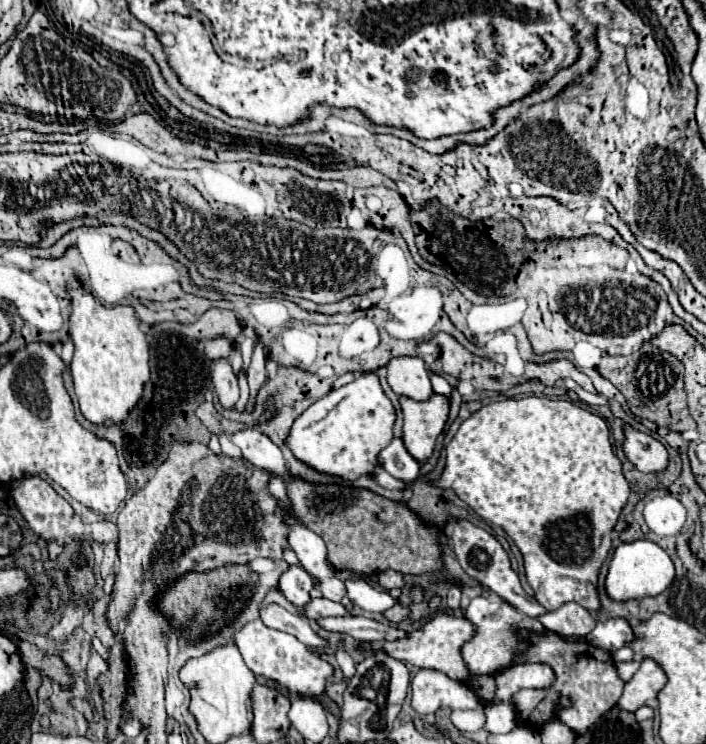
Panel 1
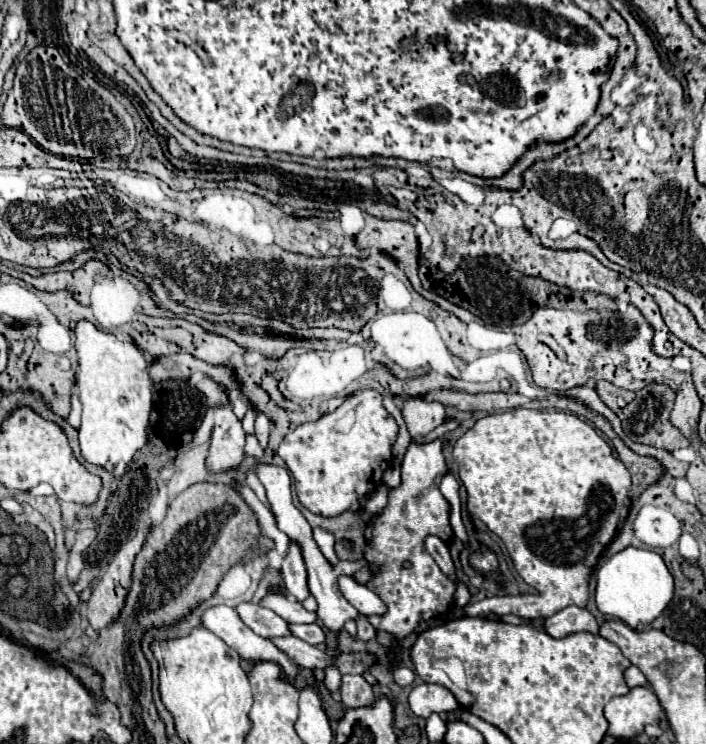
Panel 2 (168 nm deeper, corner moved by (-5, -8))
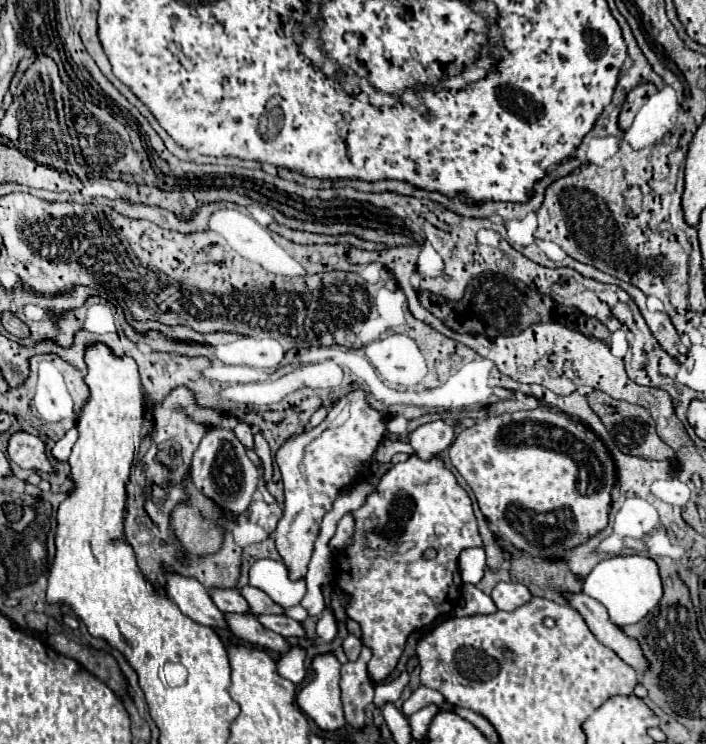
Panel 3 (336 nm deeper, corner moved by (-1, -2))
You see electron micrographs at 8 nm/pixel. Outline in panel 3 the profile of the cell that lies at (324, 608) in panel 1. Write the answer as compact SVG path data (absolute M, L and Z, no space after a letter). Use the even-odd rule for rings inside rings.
M246 585L242 589L242 595L244 599L248 601L248 605L252 607L252 615L262 615L262 613L274 613L274 615L282 615L284 613L284 607L280 607L276 601L272 601L264 591L252 587L252 585Z

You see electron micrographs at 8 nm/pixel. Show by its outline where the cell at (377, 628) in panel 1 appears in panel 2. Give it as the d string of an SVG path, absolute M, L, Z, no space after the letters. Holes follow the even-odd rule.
M288 625L288 629L290 629L290 633L294 635L294 637L298 637L298 639L304 639L306 643L310 643L310 645L318 645L318 643L324 643L324 639L326 639L326 633L324 633L324 629L320 629L318 625Z

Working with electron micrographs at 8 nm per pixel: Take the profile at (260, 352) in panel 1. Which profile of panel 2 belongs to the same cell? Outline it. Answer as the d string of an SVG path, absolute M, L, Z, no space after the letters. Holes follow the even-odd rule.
M256 413L256 439L260 441L262 449L266 449L268 445L268 433L270 433L270 421L262 413Z

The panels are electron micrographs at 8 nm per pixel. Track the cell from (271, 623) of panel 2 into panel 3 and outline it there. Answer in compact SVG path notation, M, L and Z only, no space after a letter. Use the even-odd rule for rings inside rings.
M212 589L212 601L224 613L240 613L240 615L250 613L250 605L246 603L246 599L238 589Z

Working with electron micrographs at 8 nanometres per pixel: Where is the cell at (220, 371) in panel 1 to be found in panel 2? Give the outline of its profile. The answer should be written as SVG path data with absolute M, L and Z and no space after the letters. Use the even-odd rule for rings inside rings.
M230 403L214 411L214 431L210 441L210 451L206 457L206 471L220 473L238 469L244 461L244 441L246 433L242 423L236 419Z

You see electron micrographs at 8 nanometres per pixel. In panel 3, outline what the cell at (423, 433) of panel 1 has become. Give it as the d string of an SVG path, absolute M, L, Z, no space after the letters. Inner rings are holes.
M410 455L406 463L394 465L386 475L382 475L378 493L370 495L364 507L356 509L352 515L356 519L354 543L340 555L348 569L342 569L344 575L338 575L338 583L344 591L350 593L346 615L360 623L362 643L372 649L368 673L372 679L384 681L396 669L410 631L432 623L438 615L450 613L450 609L458 605L462 587L458 555L466 547L482 547L482 539L478 535L470 497L458 485L454 473L440 457L422 461L418 455ZM430 547L436 551L436 557L424 559L422 555Z

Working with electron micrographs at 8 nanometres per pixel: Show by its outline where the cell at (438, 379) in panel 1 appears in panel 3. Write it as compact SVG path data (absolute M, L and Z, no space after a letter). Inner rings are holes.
M470 547L460 553L460 575L462 583L478 583L484 575L486 555L482 547Z

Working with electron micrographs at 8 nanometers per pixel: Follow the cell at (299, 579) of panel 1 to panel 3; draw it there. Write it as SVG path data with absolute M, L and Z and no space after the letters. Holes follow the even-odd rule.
M362 389L350 391L338 399L328 411L326 419L302 433L292 435L276 451L276 463L284 481L284 515L274 531L276 549L288 569L290 579L302 579L314 541L320 533L322 517L332 509L336 497L352 485L368 479L374 465L374 453L386 433L386 417L374 409Z

